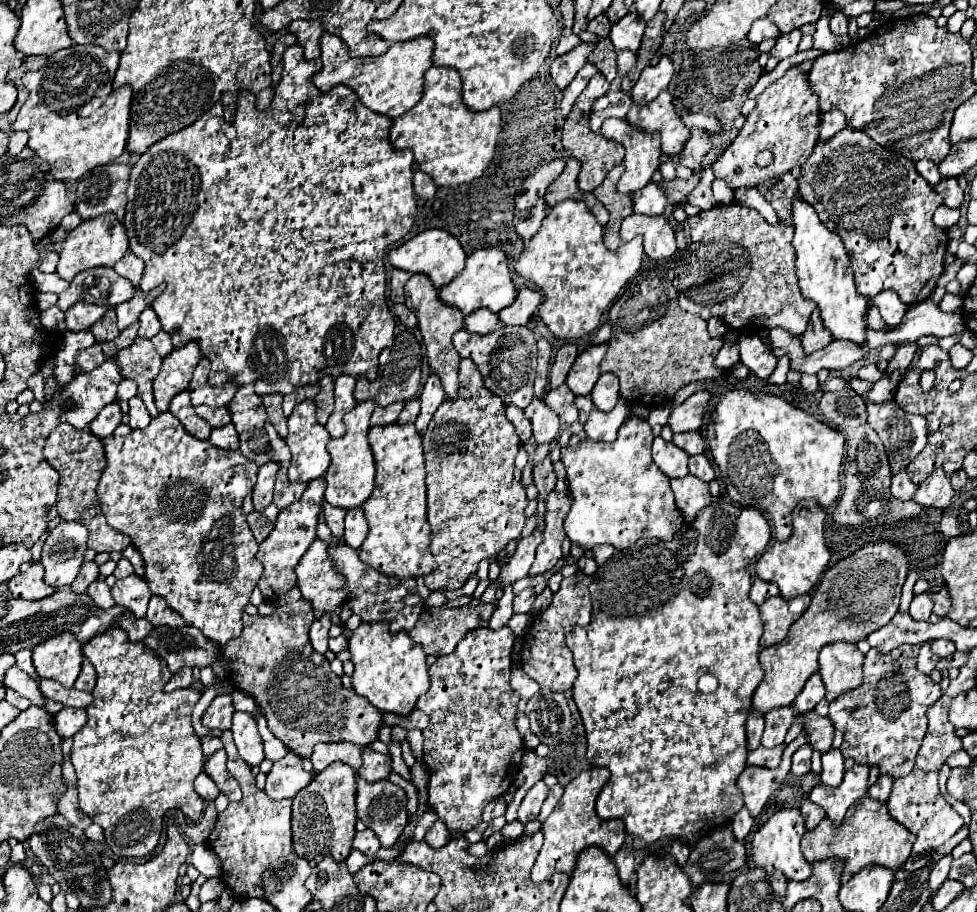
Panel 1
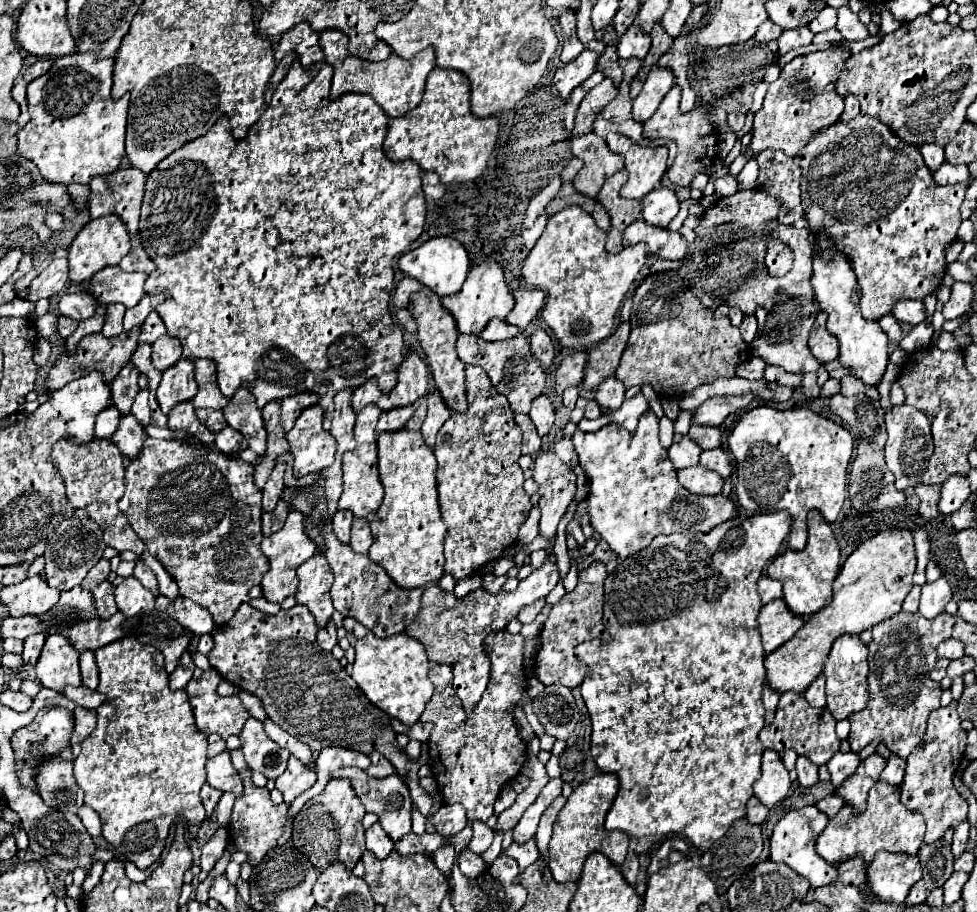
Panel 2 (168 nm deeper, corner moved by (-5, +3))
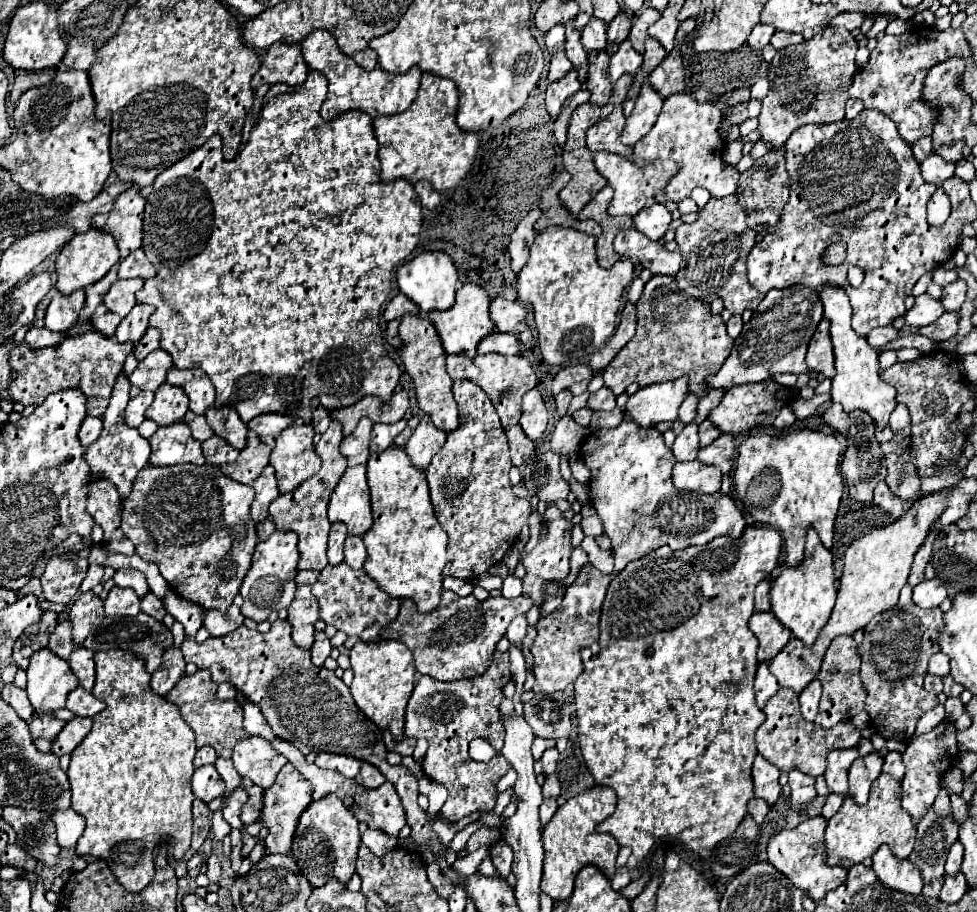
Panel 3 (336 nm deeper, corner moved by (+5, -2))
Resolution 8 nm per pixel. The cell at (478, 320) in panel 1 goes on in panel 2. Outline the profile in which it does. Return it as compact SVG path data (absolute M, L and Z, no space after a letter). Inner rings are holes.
M491 319L485 325L485 329L481 331L479 337L485 339L485 341L501 341L501 339L515 337L517 333L519 333L519 329L513 327L513 325L509 325L507 321L503 321L503 319Z

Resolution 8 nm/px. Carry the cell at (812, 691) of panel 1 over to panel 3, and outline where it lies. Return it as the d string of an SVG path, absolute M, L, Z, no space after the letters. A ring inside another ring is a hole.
M815 678L801 694L799 694L799 702L801 702L801 712L803 718L813 722L817 712L819 712L819 698L821 698L821 682Z

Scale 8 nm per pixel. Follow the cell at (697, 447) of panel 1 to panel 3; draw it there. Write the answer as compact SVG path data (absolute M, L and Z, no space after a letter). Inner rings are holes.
M705 420L701 426L699 426L699 438L701 438L701 446L707 446L711 442L715 442L717 438L721 436L719 428L715 428L709 420Z

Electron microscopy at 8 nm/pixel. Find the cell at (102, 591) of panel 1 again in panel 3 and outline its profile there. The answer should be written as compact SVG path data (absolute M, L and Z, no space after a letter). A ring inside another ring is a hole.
M93 592L81 594L69 612L69 620L73 624L73 642L83 644L83 640L93 630L93 626L101 624L103 618L105 618L103 600Z

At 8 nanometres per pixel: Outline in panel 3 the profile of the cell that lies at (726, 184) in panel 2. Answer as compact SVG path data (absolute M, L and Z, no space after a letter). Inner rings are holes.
M685 92L671 94L669 98L665 98L659 120L655 122L647 138L635 144L633 162L639 168L643 168L655 160L673 158L679 164L679 174L677 178L671 178L671 182L665 188L667 198L673 202L681 202L683 198L689 198L691 190L697 186L709 190L711 196L715 198L731 196L735 194L737 188L739 170L737 166L729 166L723 162L725 140L721 138L721 120L723 120L723 112L713 102L699 104Z

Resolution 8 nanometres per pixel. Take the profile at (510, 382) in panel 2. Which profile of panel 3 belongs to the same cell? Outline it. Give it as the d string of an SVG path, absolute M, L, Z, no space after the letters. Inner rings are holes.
M485 354L485 356L475 356L473 360L467 360L463 356L449 356L447 358L447 372L453 380L471 380L479 388L483 388L493 402L501 426L509 428L519 422L521 418L521 398L527 390L537 386L537 376L533 372L533 366L527 358L523 356L499 356L499 354Z

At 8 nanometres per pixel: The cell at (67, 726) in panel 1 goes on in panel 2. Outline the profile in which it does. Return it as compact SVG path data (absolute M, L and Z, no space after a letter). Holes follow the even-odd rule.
M75 707L73 711L75 717L75 727L73 727L73 735L71 735L71 743L81 743L93 729L97 723L97 715L93 709L85 709L85 707Z

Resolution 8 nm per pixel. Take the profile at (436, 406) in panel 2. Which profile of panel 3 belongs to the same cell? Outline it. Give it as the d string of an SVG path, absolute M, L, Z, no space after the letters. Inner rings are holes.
M423 416L421 424L405 444L405 452L411 458L413 466L417 466L419 470L427 470L431 458L443 448L445 438L447 434L443 434L443 430L435 430L435 426L431 426L431 420Z

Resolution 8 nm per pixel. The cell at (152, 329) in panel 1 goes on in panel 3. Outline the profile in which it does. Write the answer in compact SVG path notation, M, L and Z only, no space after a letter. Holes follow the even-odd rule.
M149 328L147 330L147 334L139 340L139 344L135 346L135 358L141 362L141 360L145 360L147 358L147 354L151 354L153 350L157 350L159 348L159 340L161 340L161 334L159 334L159 330L155 330L155 328Z

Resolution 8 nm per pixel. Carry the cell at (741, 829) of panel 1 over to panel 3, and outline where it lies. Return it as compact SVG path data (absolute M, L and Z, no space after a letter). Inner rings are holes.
M757 798L749 800L749 814L755 818L757 824L761 824L765 820L767 812L769 812L769 804L765 800L757 800Z

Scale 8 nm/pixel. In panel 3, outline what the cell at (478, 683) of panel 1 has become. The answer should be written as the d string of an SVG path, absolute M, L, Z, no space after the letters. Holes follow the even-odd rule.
M495 652L495 660L487 668L485 674L481 674L477 678L471 678L471 680L457 680L457 682L439 682L439 680L433 680L433 678L421 676L419 682L415 684L415 690L413 690L411 698L409 698L407 712L405 712L405 736L417 738L417 740L425 738L429 742L429 750L423 758L423 772L425 772L427 778L431 778L433 782L443 784L449 790L449 798L443 804L441 812L451 822L459 822L465 816L473 814L473 812L493 812L493 808L495 808L497 782L511 768L511 764L501 754L505 730L503 730L503 724L499 722L499 704L503 700L503 684L507 684L509 680L511 680L509 654L507 652ZM475 736L487 740L495 748L497 754L489 762L475 762L469 756L469 742Z

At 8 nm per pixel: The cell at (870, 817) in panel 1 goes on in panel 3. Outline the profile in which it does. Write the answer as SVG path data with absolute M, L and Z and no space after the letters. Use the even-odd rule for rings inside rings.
M881 774L873 782L869 802L865 806L859 806L851 796L845 796L839 812L827 822L827 864L851 868L873 856L881 844L887 844L897 858L909 858L915 846L913 818L901 808L901 782L891 778L889 774Z

